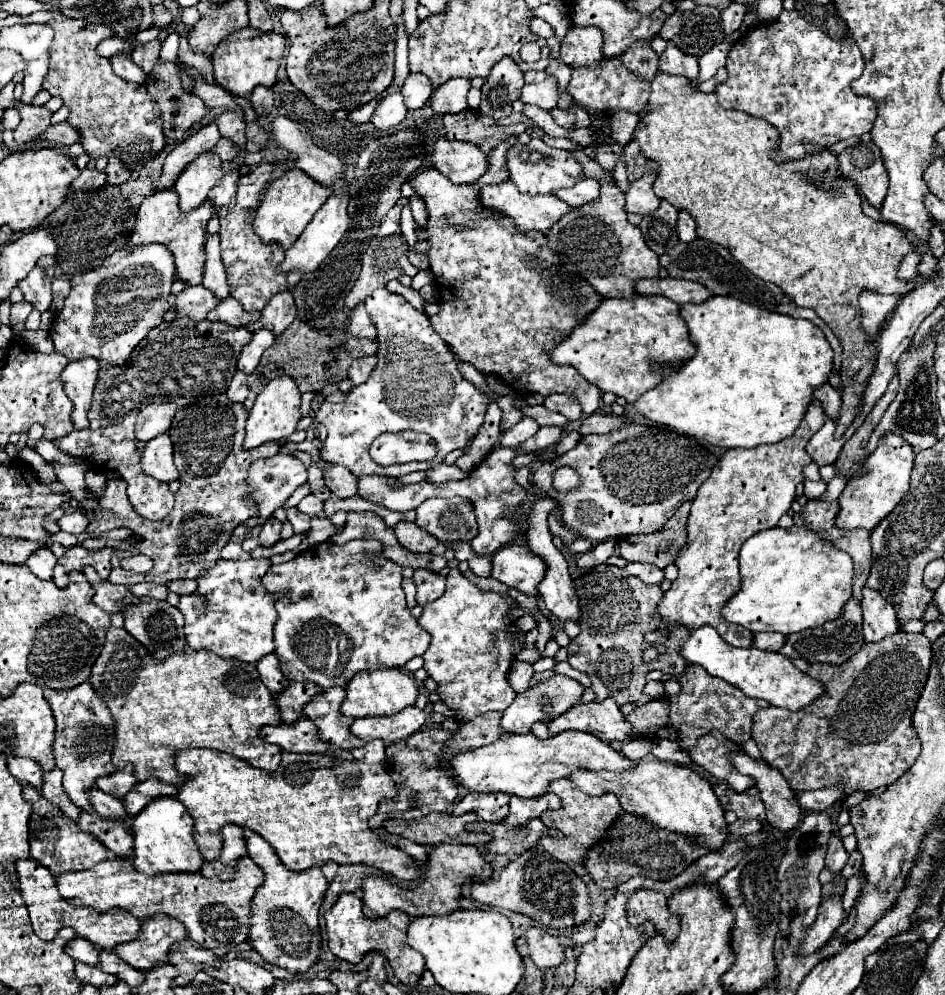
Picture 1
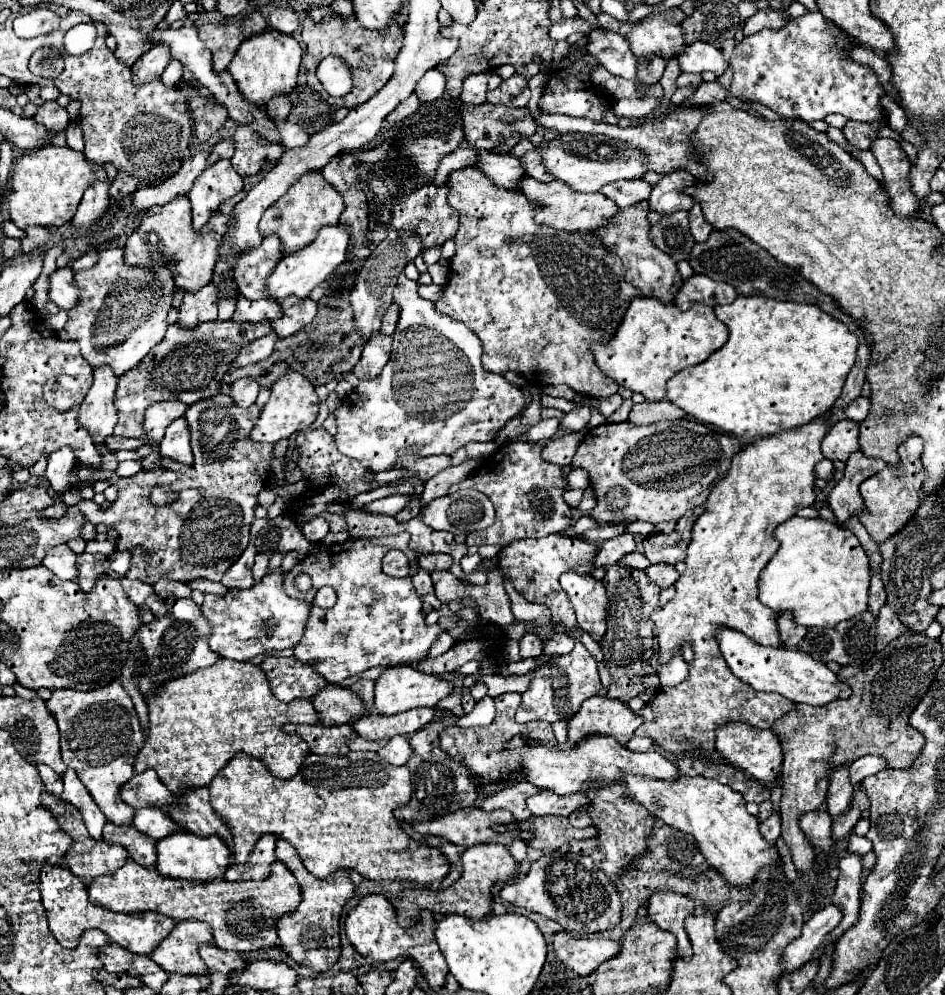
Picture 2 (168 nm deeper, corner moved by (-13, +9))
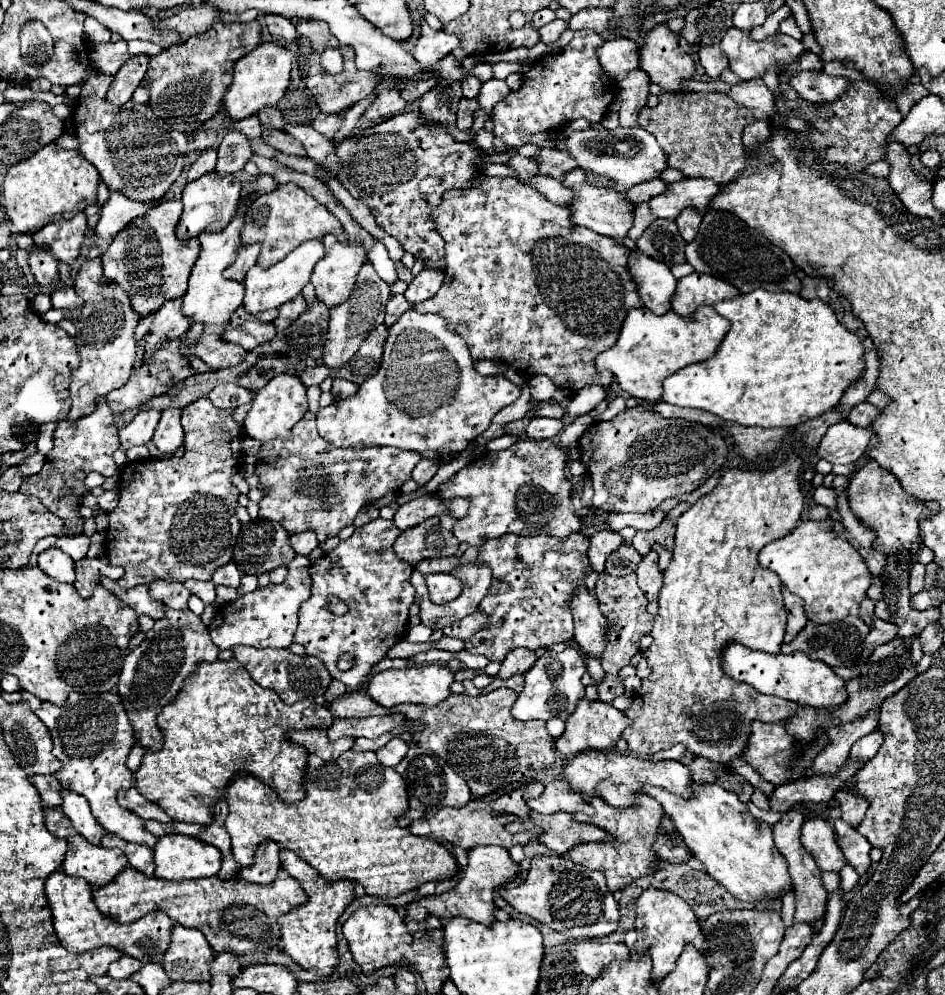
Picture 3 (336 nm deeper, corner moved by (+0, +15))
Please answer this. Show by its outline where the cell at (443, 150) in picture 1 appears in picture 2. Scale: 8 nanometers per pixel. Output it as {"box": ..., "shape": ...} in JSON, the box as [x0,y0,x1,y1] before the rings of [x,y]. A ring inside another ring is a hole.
{"box":[476,151,526,191],"shape":[[[490,151],[478,155],[476,169],[480,169],[498,187],[506,187],[512,191],[518,191],[520,181],[526,177],[520,159],[516,159],[512,155],[496,155]]]}

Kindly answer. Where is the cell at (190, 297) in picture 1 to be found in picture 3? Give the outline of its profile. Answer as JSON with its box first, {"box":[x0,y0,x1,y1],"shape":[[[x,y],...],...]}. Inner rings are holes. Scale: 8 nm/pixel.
{"box":[145,299,191,355],"shape":[[[181,299],[165,301],[163,307],[155,313],[153,325],[149,329],[145,355],[151,355],[153,349],[159,347],[159,343],[173,339],[173,337],[181,337],[189,327],[191,327],[189,317],[181,313]]]}

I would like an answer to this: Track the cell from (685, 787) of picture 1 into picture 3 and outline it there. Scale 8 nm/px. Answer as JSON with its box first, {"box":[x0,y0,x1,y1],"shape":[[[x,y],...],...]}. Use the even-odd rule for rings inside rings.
{"box":[643,783,791,903],"shape":[[[691,783],[691,791],[691,797],[685,799],[661,787],[643,785],[643,793],[661,803],[665,815],[675,823],[685,845],[693,857],[705,865],[711,879],[723,885],[733,897],[749,903],[773,899],[791,889],[787,863],[771,843],[771,827],[765,821],[757,821],[735,793],[729,793],[719,785]]]}

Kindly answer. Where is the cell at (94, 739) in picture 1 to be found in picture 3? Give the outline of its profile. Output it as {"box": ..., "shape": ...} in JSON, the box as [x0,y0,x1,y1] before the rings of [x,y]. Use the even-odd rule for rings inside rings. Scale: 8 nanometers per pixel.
{"box":[35,693,157,847],"shape":[[[71,693],[61,707],[43,701],[35,715],[51,731],[53,755],[63,763],[63,767],[55,773],[57,781],[63,787],[87,797],[93,817],[105,831],[115,833],[125,841],[153,847],[157,837],[143,829],[143,819],[117,803],[117,789],[133,785],[133,773],[125,763],[131,745],[135,743],[135,733],[121,705],[119,693]]]}

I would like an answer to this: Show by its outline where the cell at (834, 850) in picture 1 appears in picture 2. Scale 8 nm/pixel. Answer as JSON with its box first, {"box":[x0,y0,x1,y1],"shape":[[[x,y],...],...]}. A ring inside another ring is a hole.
{"box":[812,853,862,959],"shape":[[[846,853],[840,863],[840,877],[838,877],[838,883],[836,883],[836,891],[834,891],[834,905],[838,909],[842,909],[842,921],[838,923],[838,927],[826,935],[826,939],[822,941],[822,947],[818,947],[812,955],[812,959],[820,959],[826,949],[830,945],[834,945],[856,921],[858,917],[858,911],[860,911],[860,873],[862,873],[862,865],[860,865],[860,857],[858,855],[852,855],[852,853]]]}

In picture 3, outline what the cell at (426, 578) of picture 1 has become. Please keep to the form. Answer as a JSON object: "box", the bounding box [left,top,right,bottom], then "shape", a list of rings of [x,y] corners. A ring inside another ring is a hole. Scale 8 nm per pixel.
{"box":[425,573,461,603],"shape":[[[449,573],[425,575],[425,581],[427,581],[429,597],[433,603],[449,603],[457,599],[461,593],[461,581]]]}

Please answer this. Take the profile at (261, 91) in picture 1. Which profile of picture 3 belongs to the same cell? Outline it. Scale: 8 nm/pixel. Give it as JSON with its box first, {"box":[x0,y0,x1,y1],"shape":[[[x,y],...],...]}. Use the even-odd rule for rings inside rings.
{"box":[257,107,285,129],"shape":[[[265,107],[265,109],[261,109],[261,113],[257,113],[257,117],[259,117],[259,121],[263,125],[275,127],[275,129],[283,129],[283,125],[285,125],[283,115],[281,115],[281,111],[277,107]]]}

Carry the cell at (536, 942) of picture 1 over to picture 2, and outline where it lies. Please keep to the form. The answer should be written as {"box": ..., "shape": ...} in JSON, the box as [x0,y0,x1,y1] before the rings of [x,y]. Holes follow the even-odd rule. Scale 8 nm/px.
{"box":[554,933,620,975],"shape":[[[570,933],[554,935],[554,955],[578,975],[592,975],[604,961],[620,953],[620,943],[600,937],[576,937]]]}

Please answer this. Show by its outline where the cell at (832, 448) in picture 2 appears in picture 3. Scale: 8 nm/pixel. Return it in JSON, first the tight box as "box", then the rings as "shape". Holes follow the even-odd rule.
{"box":[817,420,871,463],"shape":[[[847,420],[839,421],[827,429],[817,447],[817,455],[829,463],[853,463],[865,453],[871,435],[869,429],[855,427]]]}

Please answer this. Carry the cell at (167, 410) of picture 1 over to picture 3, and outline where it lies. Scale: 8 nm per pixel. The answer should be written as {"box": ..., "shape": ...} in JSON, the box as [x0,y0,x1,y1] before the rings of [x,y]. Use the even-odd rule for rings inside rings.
{"box":[119,409,161,449],"shape":[[[153,409],[139,411],[135,415],[135,419],[127,427],[123,427],[119,431],[121,447],[129,449],[133,445],[145,445],[147,441],[151,441],[153,431],[155,431],[155,427],[159,423],[159,415],[161,415],[161,411],[153,411]]]}

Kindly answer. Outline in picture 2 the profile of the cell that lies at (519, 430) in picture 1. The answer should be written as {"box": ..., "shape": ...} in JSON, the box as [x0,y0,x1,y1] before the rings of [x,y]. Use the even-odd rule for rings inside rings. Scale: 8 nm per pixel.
{"box":[526,419,560,443],"shape":[[[542,419],[538,425],[530,427],[526,433],[526,439],[532,443],[544,443],[548,439],[552,439],[560,429],[560,421],[558,419]]]}

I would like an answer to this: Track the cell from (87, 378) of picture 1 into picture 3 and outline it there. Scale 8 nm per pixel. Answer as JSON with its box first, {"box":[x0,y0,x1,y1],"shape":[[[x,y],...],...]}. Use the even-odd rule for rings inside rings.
{"box":[21,397,121,535],"shape":[[[101,397],[101,401],[97,401],[97,409],[77,421],[69,421],[69,419],[59,421],[53,441],[55,447],[47,455],[41,473],[25,477],[21,485],[21,493],[31,493],[39,497],[47,509],[51,509],[55,515],[59,515],[65,521],[65,529],[69,529],[73,535],[79,535],[83,533],[83,519],[77,513],[77,509],[81,507],[79,499],[87,491],[83,485],[85,477],[91,471],[97,471],[105,477],[119,473],[111,455],[119,449],[121,443],[117,441],[117,427],[113,425],[113,413],[105,403],[105,399]]]}

